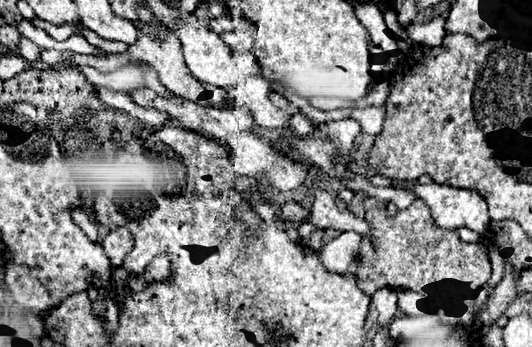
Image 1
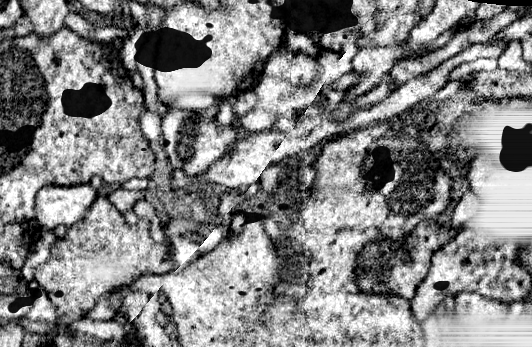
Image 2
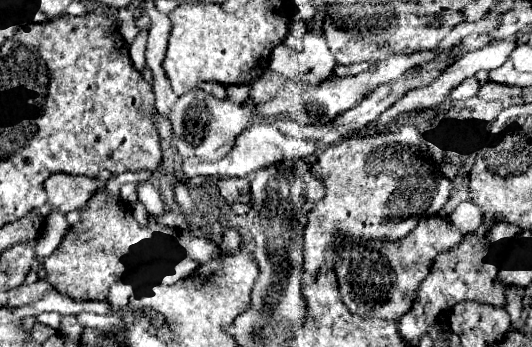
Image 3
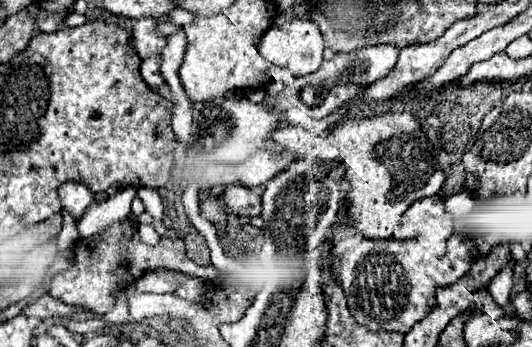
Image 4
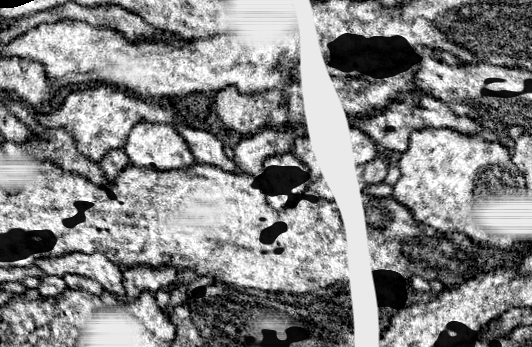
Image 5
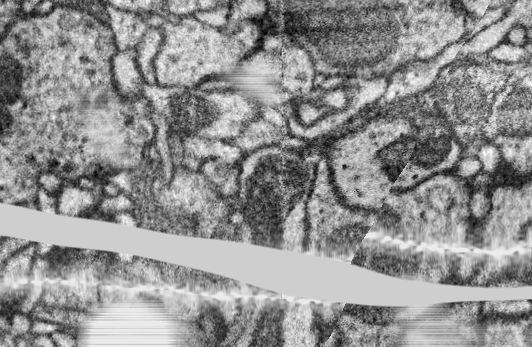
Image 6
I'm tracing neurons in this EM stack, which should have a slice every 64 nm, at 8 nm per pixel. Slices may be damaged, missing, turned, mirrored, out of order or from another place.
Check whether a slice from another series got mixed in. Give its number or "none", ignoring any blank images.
5

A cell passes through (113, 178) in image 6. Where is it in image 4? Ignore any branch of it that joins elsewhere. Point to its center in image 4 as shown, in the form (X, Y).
(153, 202)

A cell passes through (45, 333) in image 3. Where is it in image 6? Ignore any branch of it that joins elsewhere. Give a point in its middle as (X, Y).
(42, 346)

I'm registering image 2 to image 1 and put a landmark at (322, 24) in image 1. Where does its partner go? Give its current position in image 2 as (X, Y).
(198, 24)

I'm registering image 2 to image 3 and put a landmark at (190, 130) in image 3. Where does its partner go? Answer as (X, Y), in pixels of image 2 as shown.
(183, 141)

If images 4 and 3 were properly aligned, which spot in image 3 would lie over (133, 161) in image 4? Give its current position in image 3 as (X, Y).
(123, 152)

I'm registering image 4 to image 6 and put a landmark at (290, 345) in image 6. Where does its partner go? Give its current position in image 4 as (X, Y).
(304, 321)

